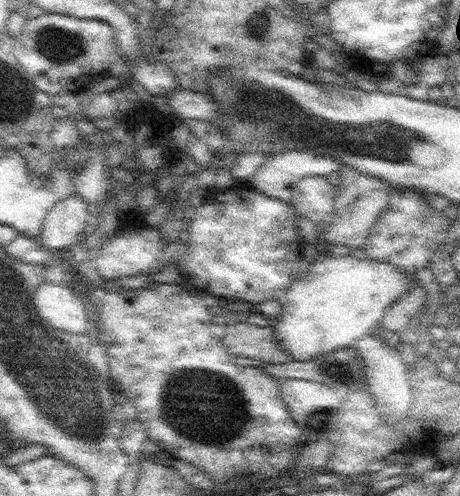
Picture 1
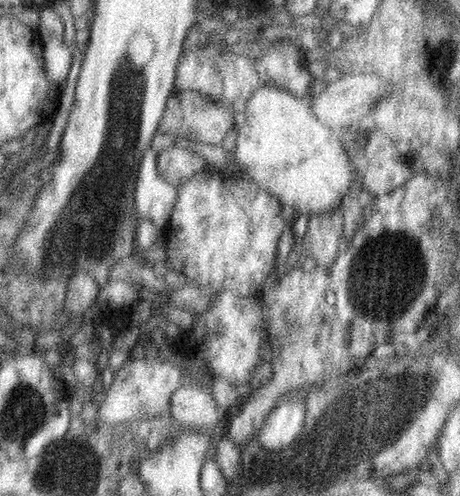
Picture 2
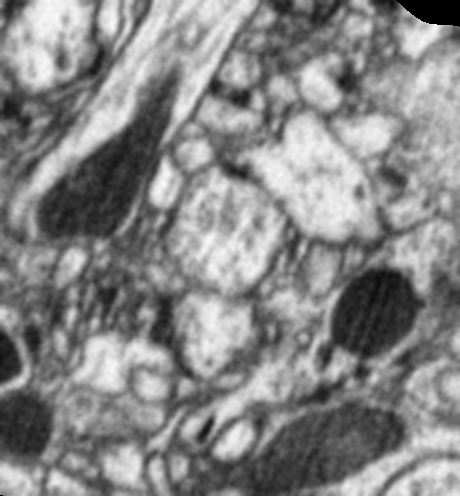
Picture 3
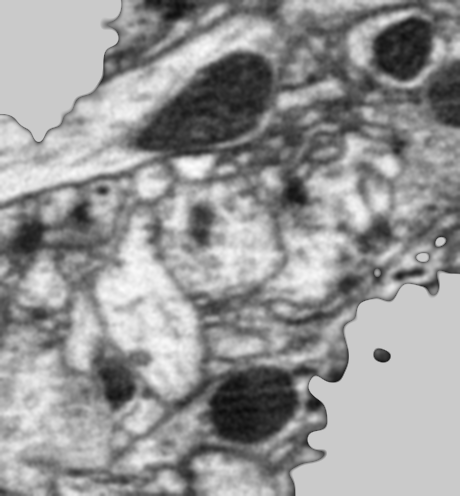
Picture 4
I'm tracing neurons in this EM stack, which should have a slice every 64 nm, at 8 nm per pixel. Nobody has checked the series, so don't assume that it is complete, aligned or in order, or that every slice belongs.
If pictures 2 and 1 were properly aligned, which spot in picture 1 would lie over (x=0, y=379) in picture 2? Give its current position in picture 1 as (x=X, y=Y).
(x=92, y=22)

